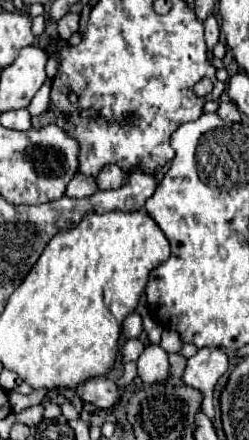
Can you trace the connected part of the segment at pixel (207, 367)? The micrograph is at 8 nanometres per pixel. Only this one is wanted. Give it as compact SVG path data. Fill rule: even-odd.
M202 348L188 358L182 382L204 392L202 410L212 423L215 421L213 405L214 384L228 370L228 354L222 348Z

